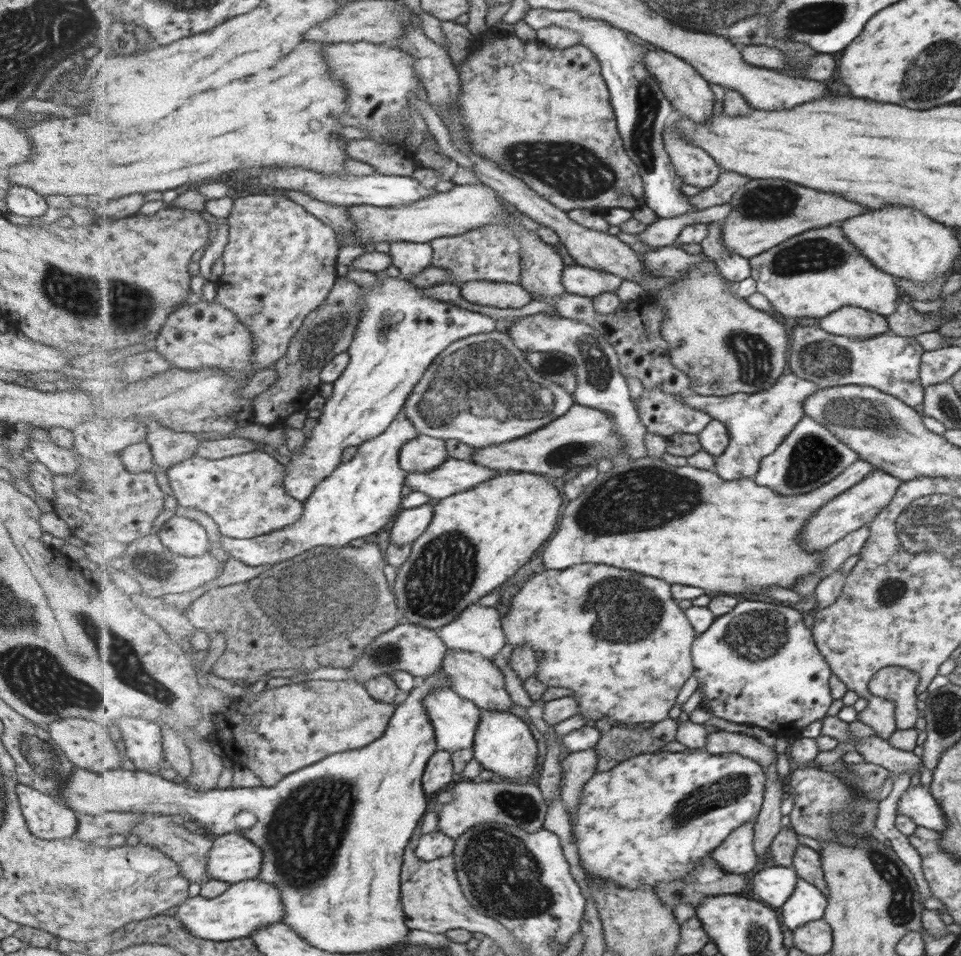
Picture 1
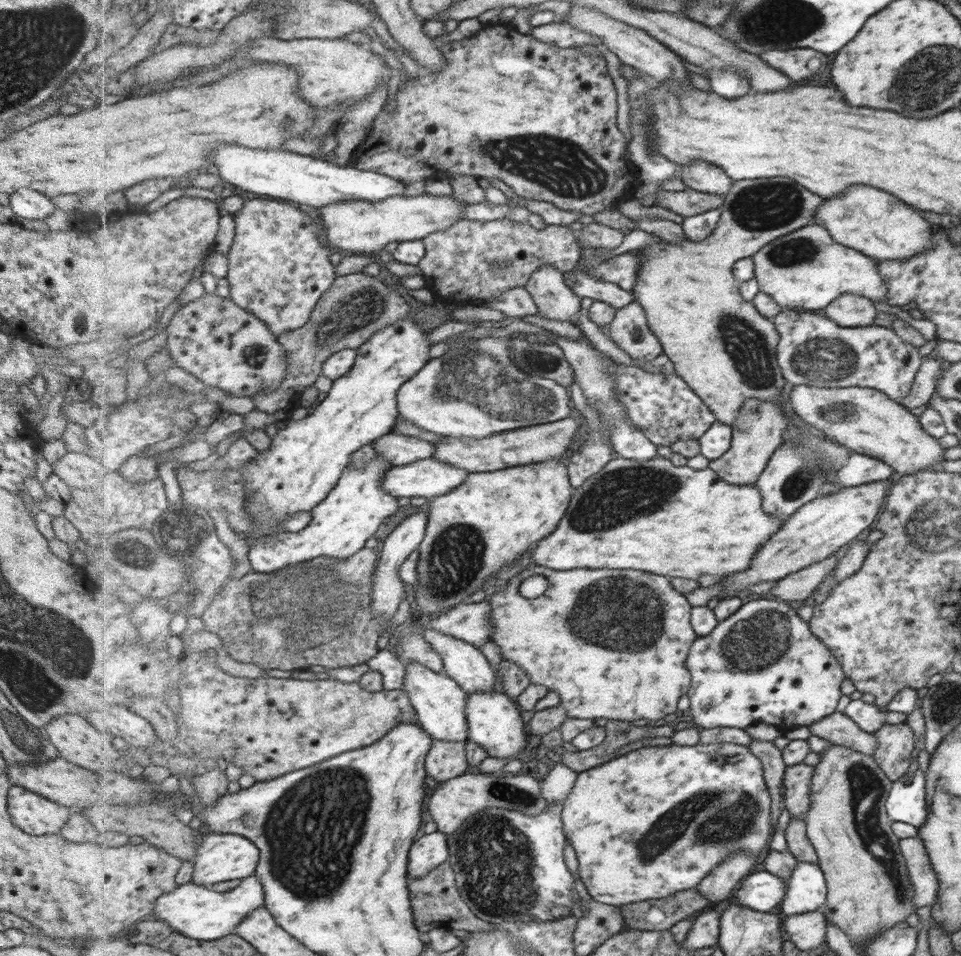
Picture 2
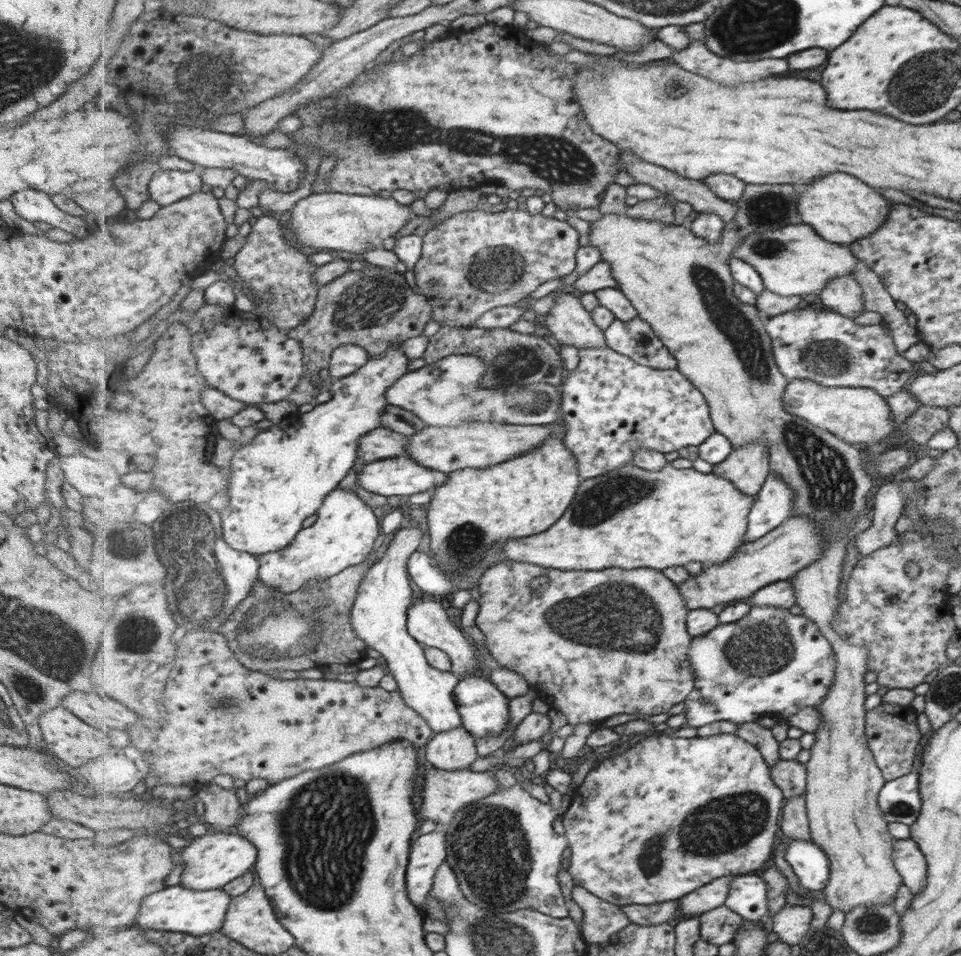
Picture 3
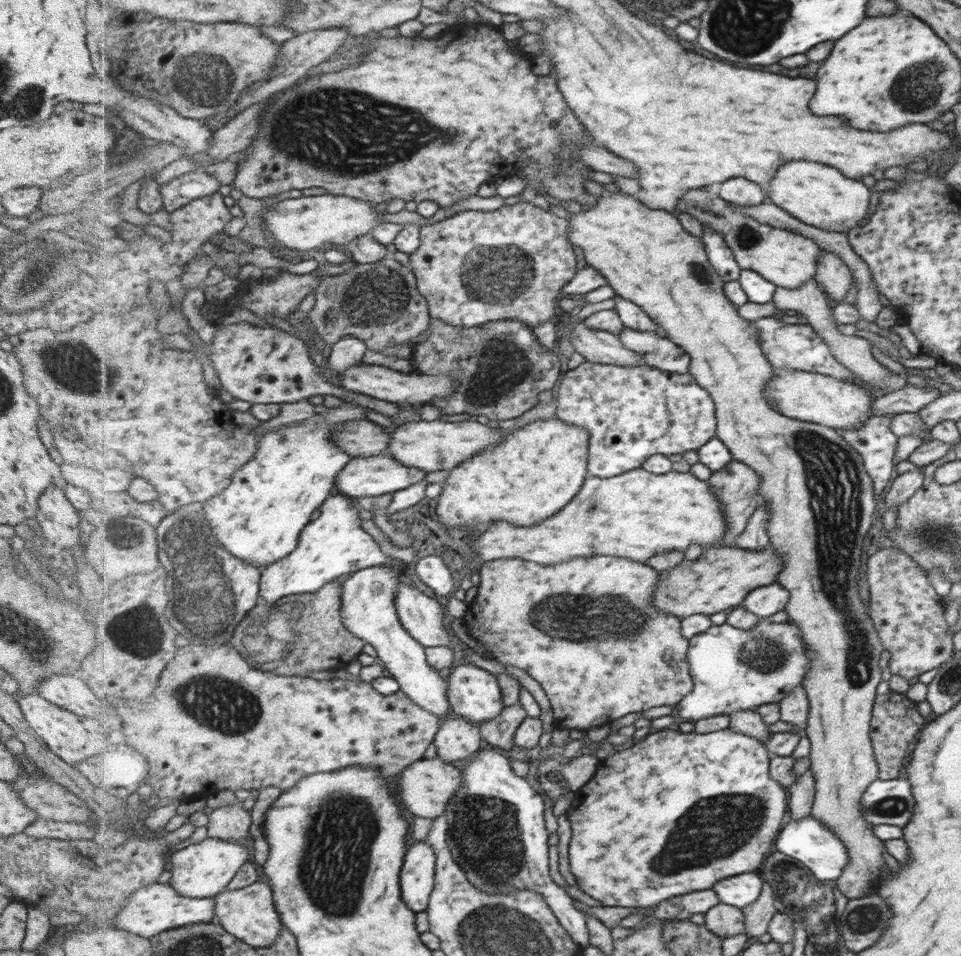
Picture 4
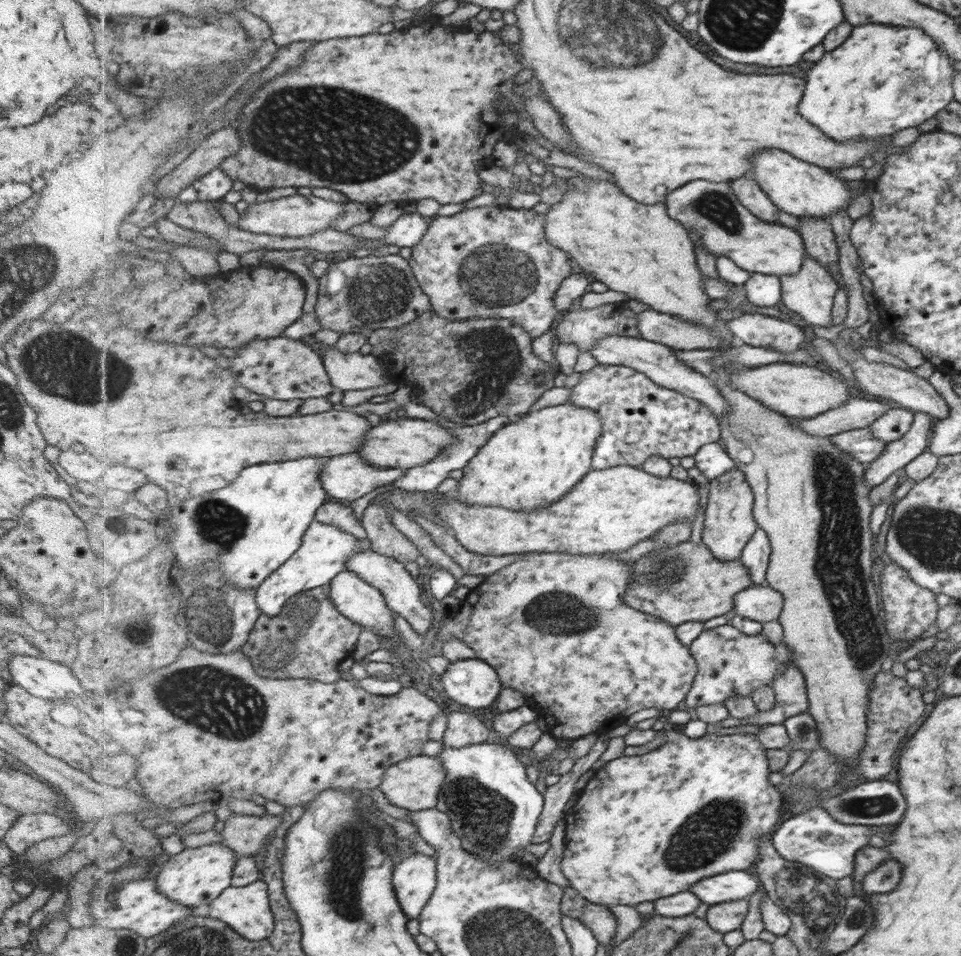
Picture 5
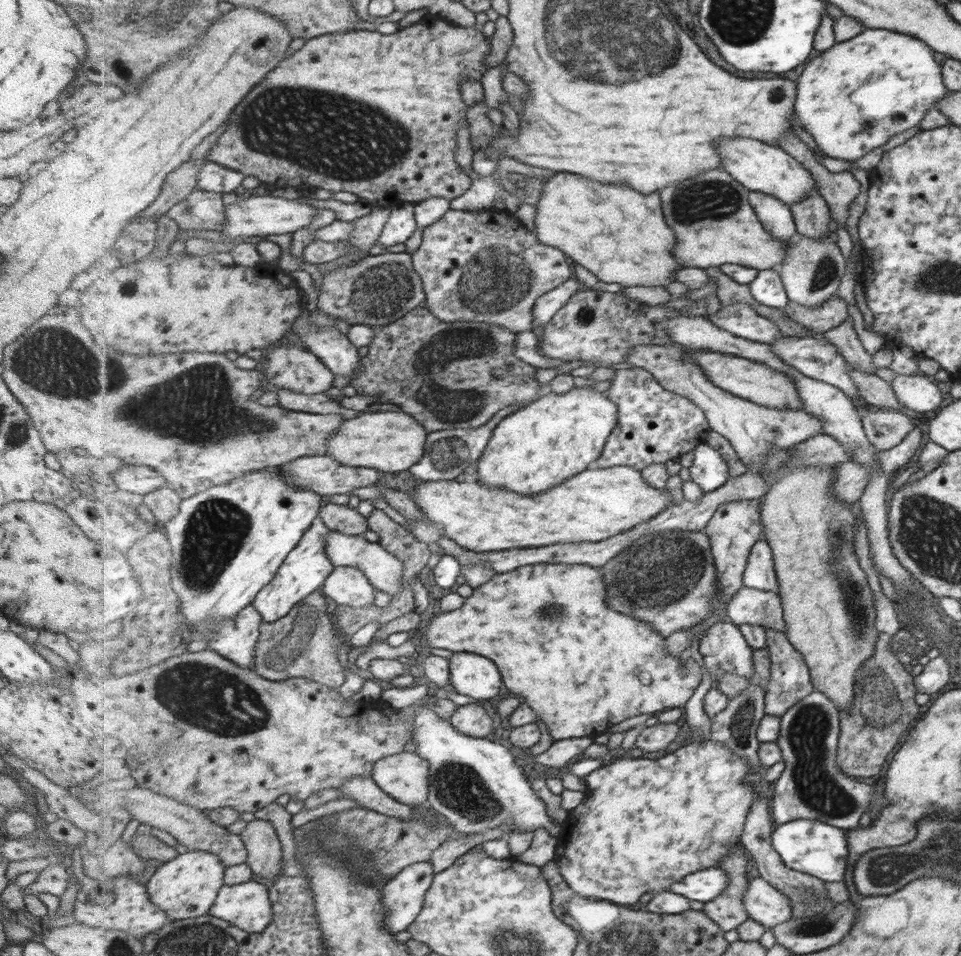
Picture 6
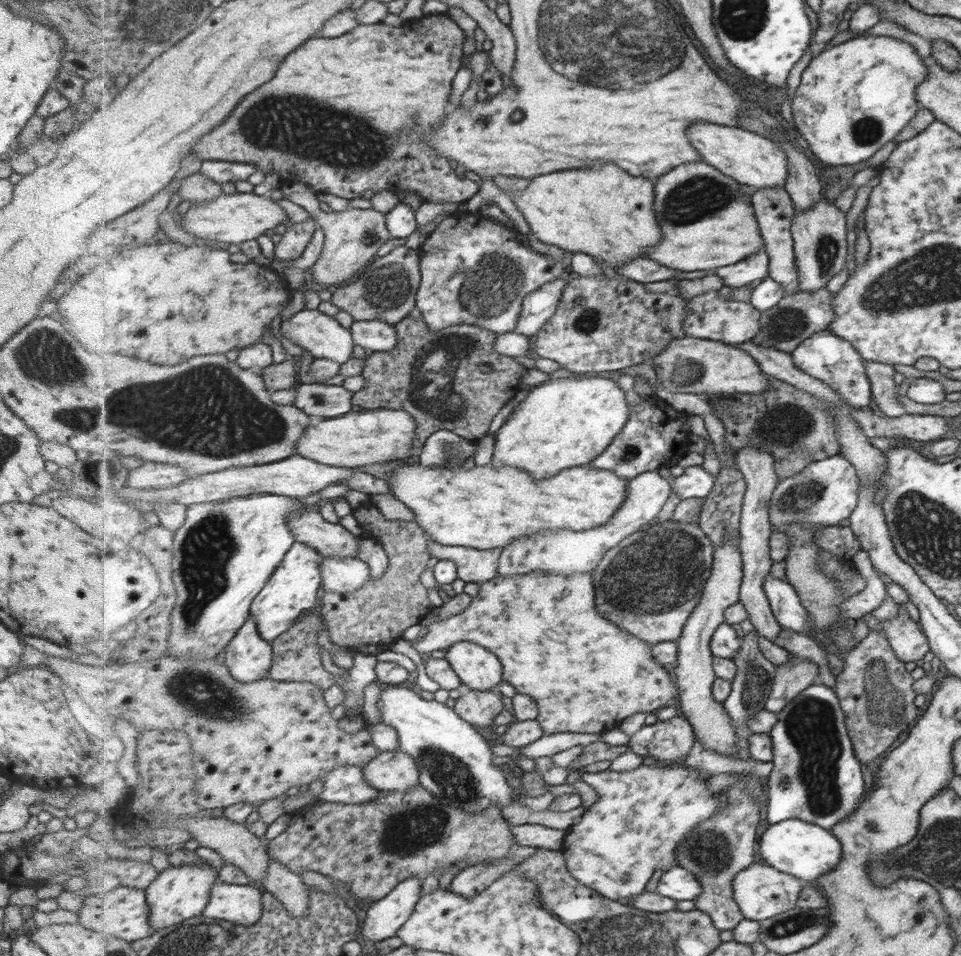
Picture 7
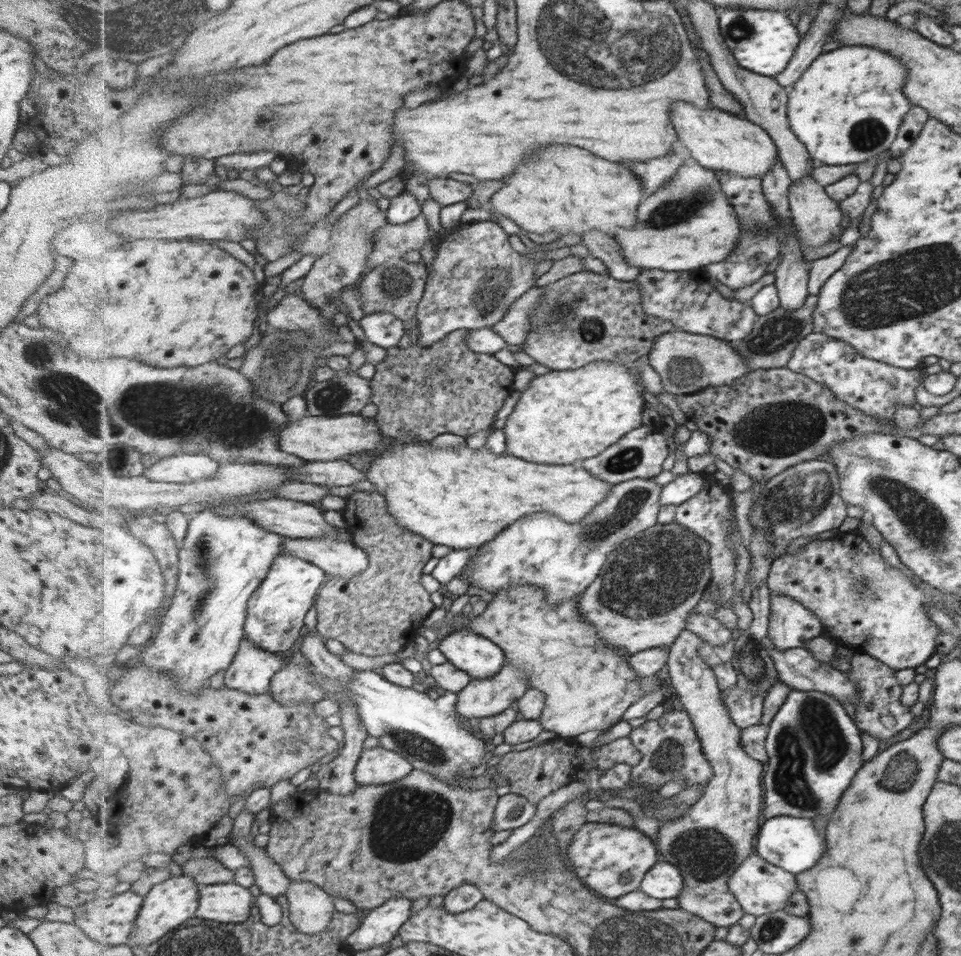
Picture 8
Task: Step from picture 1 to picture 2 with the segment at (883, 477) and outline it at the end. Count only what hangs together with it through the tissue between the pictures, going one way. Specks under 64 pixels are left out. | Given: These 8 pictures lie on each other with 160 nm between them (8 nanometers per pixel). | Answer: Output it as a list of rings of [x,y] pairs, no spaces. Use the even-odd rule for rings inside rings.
[[[890,479],[863,483],[842,488],[833,495],[819,496],[802,504],[793,515],[782,521],[781,528],[774,533],[775,536],[771,536],[771,540],[763,544],[759,556],[755,556],[755,564],[747,572],[731,576],[721,584],[741,590],[759,582],[777,581],[791,572],[801,571],[802,568],[829,558],[843,544],[867,530],[869,524],[875,520],[879,506],[883,504],[889,485]]]

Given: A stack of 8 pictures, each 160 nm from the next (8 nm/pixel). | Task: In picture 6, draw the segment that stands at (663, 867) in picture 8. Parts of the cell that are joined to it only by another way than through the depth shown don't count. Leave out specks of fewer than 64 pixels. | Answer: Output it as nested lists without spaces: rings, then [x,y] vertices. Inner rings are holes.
[[[721,867],[706,868],[693,872],[672,886],[673,892],[691,900],[711,902],[730,886],[730,874]]]

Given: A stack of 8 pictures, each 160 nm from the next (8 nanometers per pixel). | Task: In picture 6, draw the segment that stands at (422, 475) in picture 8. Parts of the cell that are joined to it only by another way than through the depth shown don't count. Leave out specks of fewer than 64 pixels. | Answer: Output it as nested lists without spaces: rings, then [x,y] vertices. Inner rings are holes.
[[[594,467],[580,472],[537,496],[519,494],[506,488],[493,488],[482,481],[457,482],[457,480],[421,480],[416,492],[416,504],[419,505],[431,522],[442,528],[443,534],[453,539],[463,548],[478,553],[509,551],[511,549],[539,548],[573,542],[601,542],[629,532],[644,522],[649,522],[665,509],[671,507],[673,498],[666,489],[651,486],[639,469],[612,467],[596,469]]]

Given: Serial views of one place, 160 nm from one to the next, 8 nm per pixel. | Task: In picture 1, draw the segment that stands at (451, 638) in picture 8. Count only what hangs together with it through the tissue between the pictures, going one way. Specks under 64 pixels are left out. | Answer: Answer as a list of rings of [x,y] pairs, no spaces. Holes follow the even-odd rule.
[[[482,711],[482,720],[475,734],[475,759],[501,778],[519,783],[537,783],[541,777],[541,773],[537,773],[537,742],[529,724],[521,720],[520,712]]]

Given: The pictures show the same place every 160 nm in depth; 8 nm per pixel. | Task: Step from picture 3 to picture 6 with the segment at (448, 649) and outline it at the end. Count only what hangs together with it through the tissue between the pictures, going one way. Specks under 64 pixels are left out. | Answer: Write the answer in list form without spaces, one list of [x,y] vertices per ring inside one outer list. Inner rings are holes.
[[[331,530],[326,540],[326,548],[332,563],[337,566],[355,566],[360,568],[371,584],[391,597],[399,594],[404,587],[404,564],[403,561],[383,548],[378,542],[368,542],[363,535],[351,535]]]

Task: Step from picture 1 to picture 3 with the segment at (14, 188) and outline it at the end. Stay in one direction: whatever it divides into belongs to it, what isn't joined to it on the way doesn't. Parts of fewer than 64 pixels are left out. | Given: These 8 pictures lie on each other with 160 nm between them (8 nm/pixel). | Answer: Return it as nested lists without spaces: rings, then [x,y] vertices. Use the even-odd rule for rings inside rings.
[[[21,190],[15,192],[8,200],[13,205],[15,214],[29,223],[44,222],[55,229],[66,229],[76,238],[83,238],[89,234],[92,218],[67,216],[65,212],[57,210],[55,204],[49,200],[47,194],[35,190]]]

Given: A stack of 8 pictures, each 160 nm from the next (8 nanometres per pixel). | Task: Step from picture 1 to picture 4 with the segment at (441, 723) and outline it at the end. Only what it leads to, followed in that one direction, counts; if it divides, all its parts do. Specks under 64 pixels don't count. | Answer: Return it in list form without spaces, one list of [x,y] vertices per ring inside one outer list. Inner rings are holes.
[[[391,565],[366,568],[345,577],[342,586],[340,614],[350,632],[371,644],[384,663],[388,676],[395,678],[401,691],[415,704],[435,713],[441,720],[449,718],[452,709],[447,698],[449,679],[443,678],[428,664],[426,646],[423,646],[405,627],[396,607],[402,575],[400,568]]]

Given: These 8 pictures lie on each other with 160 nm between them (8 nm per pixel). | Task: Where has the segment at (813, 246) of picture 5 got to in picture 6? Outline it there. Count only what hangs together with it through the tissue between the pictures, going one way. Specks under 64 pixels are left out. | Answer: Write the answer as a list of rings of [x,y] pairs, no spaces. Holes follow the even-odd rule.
[[[817,190],[811,192],[799,203],[789,206],[797,228],[796,234],[807,238],[819,238],[833,230],[829,208]]]

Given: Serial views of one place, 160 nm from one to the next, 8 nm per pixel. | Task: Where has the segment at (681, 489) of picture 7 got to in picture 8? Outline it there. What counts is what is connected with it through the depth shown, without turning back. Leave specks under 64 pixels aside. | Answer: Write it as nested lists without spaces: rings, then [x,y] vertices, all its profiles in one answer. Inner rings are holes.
[[[693,471],[679,475],[673,482],[663,487],[662,504],[674,504],[678,507],[695,495],[701,494],[708,486],[709,475],[707,473],[694,473]]]

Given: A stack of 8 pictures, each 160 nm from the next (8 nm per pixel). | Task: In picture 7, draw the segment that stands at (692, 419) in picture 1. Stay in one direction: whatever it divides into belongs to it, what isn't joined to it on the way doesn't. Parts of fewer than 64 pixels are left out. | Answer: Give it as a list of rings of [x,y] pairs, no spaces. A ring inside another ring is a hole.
[[[657,398],[630,406],[630,419],[607,450],[589,464],[589,468],[616,472],[620,477],[632,479],[647,471],[669,465],[684,456],[685,445],[691,442],[687,413],[675,410],[671,404]]]

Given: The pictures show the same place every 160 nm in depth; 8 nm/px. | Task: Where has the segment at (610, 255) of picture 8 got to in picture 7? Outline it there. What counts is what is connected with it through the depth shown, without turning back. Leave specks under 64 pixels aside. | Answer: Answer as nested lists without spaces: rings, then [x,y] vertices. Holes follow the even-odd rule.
[[[639,257],[639,259],[623,264],[614,268],[614,270],[623,278],[638,280],[639,283],[671,280],[671,278],[676,278],[675,276],[680,273],[680,270],[663,266],[663,264],[655,262],[655,260],[649,260],[645,257]]]

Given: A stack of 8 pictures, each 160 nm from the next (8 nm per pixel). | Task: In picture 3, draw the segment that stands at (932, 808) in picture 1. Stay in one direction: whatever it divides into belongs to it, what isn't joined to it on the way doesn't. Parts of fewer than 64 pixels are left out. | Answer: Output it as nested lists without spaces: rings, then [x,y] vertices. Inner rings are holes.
[[[918,772],[907,773],[898,779],[886,781],[878,792],[878,808],[882,810],[882,815],[886,821],[890,823],[903,823],[910,825],[921,814],[919,806],[921,806],[921,794],[918,792],[920,782],[918,780]]]

